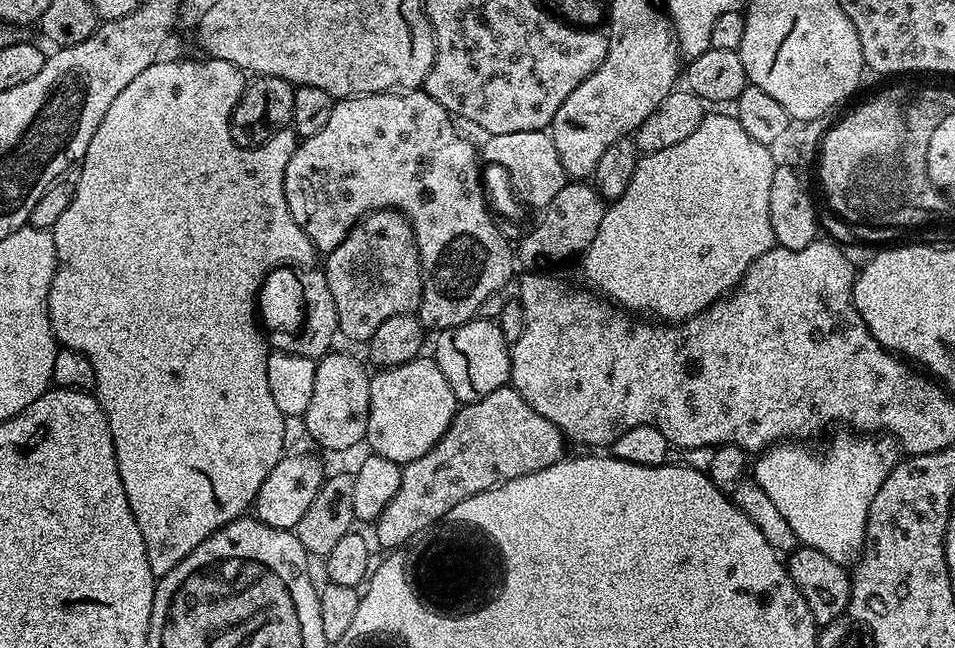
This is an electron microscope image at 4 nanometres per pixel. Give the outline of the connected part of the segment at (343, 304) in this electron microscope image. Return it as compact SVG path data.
M394 208L364 216L325 260L322 270L334 294L338 332L348 340L366 342L386 318L415 313L423 301L424 279L414 230L404 213Z

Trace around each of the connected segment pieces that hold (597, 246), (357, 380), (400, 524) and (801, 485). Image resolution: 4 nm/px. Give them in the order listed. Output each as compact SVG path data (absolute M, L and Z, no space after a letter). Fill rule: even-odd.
M709 111L702 118L698 130L690 134L690 138L677 142L674 146L666 146L657 152L641 155L636 161L634 178L630 178L624 193L605 207L602 226L598 226L598 235L594 237L594 242L590 242L588 251L582 256L585 278L593 284L591 287L605 301L632 314L649 312L652 315L649 317L660 322L683 322L699 312L706 311L715 300L725 299L739 284L749 266L758 258L762 258L762 254L766 254L766 250L770 250L776 244L774 230L770 226L770 178L774 178L777 164L772 160L769 145L754 142L754 138L750 138L750 134L742 130L742 122L738 122L735 115L728 113L727 116L724 112L727 111Z
M329 351L327 356L316 360L314 395L303 418L308 427L308 436L316 439L332 452L344 452L355 444L363 445L368 434L370 414L370 372L358 361L344 352Z
M511 386L463 405L440 441L422 458L403 465L394 498L374 522L377 542L384 550L399 549L411 536L426 531L431 524L439 525L458 502L497 488L507 480L554 466L565 459L564 444L566 437L560 428L550 418L542 418Z
M843 431L829 442L825 452L815 452L804 442L772 445L755 457L754 479L766 490L766 498L774 502L803 547L818 550L826 558L848 566L859 560L864 551L870 502L902 452L887 434L868 434L860 438L864 440L856 440L855 431Z

